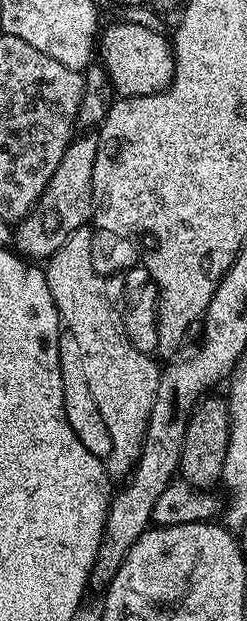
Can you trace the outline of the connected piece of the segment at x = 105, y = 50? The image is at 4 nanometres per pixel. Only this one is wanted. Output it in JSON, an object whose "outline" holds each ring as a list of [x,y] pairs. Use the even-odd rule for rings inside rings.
{"outline":[[[117,22],[106,30],[104,27],[99,34],[99,62],[121,98],[158,94],[173,83],[175,60],[170,39],[141,22]]]}

